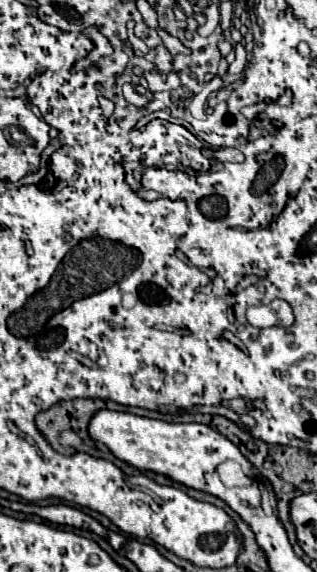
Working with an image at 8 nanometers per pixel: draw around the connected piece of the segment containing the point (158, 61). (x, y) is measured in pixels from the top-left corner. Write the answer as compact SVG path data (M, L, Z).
M151 50L151 56L146 58L147 61L154 63L157 67L157 71L160 71L162 74L166 74L169 72L177 72L175 66L171 64L171 53L167 50L167 58L153 58L153 54L155 54L155 50Z

